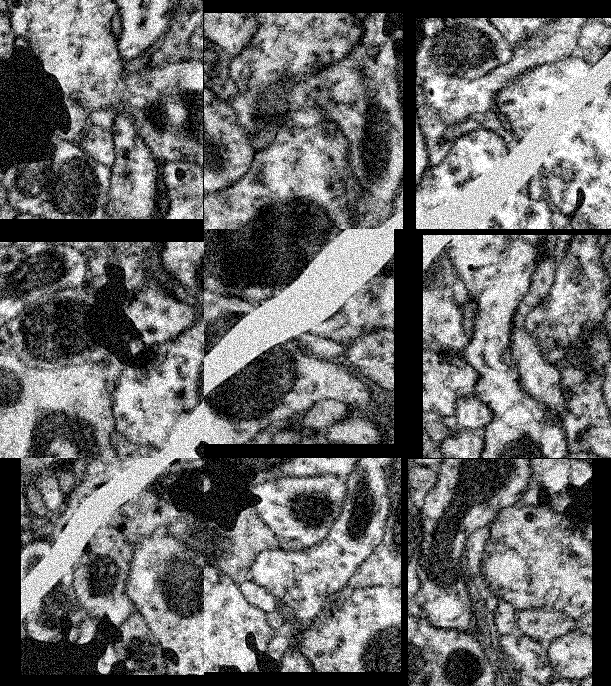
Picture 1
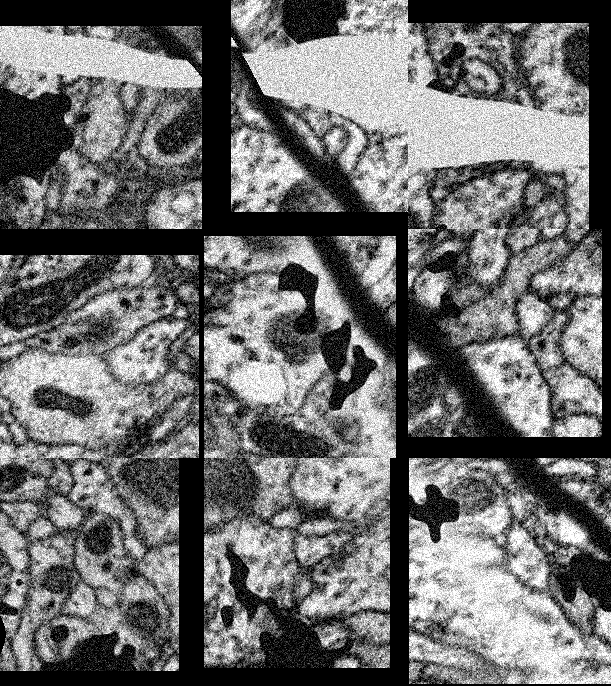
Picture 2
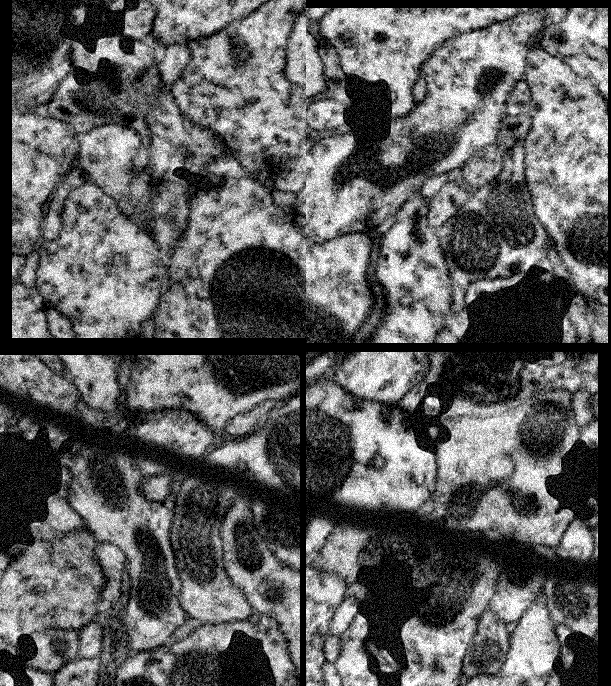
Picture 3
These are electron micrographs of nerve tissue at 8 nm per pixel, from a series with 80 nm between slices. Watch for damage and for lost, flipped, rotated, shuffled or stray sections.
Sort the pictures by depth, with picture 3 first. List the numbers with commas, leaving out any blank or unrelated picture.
3, 1, 2

